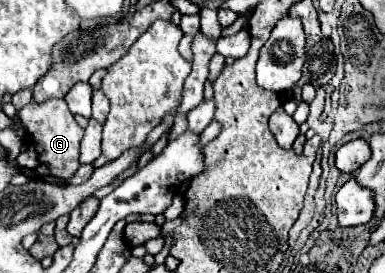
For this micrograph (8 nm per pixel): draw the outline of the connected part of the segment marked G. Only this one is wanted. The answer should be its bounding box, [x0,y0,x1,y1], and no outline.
[18,100,84,178]

